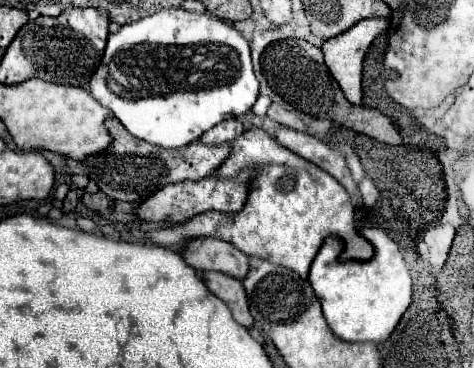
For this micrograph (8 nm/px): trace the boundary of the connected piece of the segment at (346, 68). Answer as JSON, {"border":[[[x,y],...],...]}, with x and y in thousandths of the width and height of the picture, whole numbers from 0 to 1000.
{"border":[[[770,49],[766,60],[753,60],[736,92],[724,92],[715,103],[694,103],[690,114],[681,114],[677,136],[681,136],[681,152],[686,152],[686,174],[694,185],[694,196],[703,201],[703,212],[715,223],[724,255],[732,261],[732,272],[741,283],[762,283],[762,266],[766,266],[766,163],[770,163],[770,147],[783,125],[783,114],[816,82],[816,65],[821,54],[816,49]]]}

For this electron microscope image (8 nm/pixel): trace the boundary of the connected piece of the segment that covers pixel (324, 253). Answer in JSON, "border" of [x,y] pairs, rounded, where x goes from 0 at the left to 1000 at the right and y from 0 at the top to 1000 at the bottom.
{"border":[[[766,620],[762,636],[791,674],[791,696],[774,712],[719,707],[724,658],[690,647],[665,712],[656,717],[652,766],[677,821],[681,859],[698,902],[728,929],[812,929],[846,859],[867,826],[871,766],[842,668],[800,620]]]}

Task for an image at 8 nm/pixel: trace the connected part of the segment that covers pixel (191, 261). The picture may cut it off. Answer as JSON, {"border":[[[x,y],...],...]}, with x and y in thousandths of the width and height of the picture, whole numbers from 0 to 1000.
{"border":[[[407,647],[395,663],[386,701],[407,728],[458,734],[504,761],[513,761],[525,739],[525,696],[517,696],[483,658],[458,647]]]}

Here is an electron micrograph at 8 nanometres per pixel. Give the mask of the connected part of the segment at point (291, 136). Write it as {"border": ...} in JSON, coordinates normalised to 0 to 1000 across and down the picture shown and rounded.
{"border":[[[601,342],[584,348],[580,380],[593,397],[601,397],[605,408],[614,408],[618,418],[627,418],[627,424],[660,440],[665,451],[681,457],[686,467],[694,467],[719,505],[728,505],[728,516],[736,522],[741,549],[749,560],[766,554],[762,549],[762,522],[757,522],[753,500],[741,489],[741,467],[736,467],[719,413],[694,402],[681,380],[673,380],[673,375],[665,375],[656,364],[639,364],[639,359],[601,348]]]}

